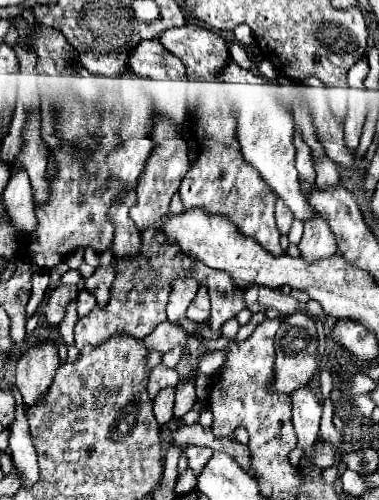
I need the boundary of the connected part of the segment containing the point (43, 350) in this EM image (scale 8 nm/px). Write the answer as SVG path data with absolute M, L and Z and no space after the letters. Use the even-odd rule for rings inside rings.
M40 341L26 349L16 361L16 387L30 407L48 391L58 369L58 353L54 341Z

